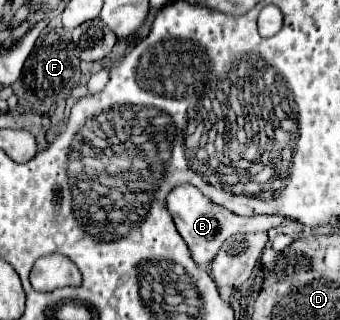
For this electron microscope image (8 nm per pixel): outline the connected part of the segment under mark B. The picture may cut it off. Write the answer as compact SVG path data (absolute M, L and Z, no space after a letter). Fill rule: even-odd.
M179 185L167 195L167 209L173 215L173 221L177 225L179 235L187 243L193 261L199 267L205 267L213 261L217 251L221 249L223 241L231 237L233 233L253 233L253 231L269 231L279 225L289 223L289 219L279 215L257 215L257 217L237 217L233 213L227 213L227 209L219 209L215 203L211 203L197 187L193 185Z

